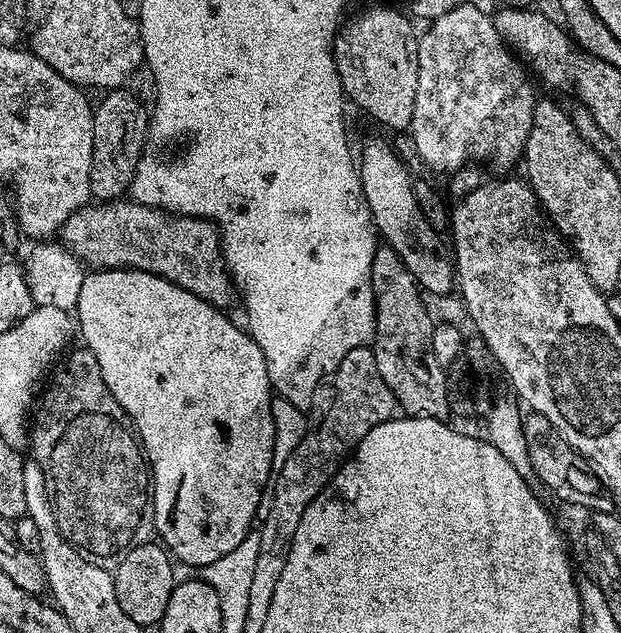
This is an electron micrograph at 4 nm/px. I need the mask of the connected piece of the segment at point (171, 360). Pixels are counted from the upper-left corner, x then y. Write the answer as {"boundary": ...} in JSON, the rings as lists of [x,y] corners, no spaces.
{"boundary":[[[92,270],[85,273],[74,311],[78,334],[84,337],[83,345],[90,352],[94,352],[94,360],[98,360],[98,368],[102,368],[102,380],[106,380],[106,388],[110,388],[114,400],[118,400],[118,404],[128,413],[128,419],[132,421],[136,437],[140,439],[147,457],[150,467],[152,514],[156,517],[155,533],[158,538],[160,534],[159,541],[177,563],[185,562],[193,568],[214,564],[214,560],[226,556],[226,552],[234,552],[234,548],[242,544],[242,540],[257,521],[259,501],[273,477],[271,460],[274,459],[275,430],[274,420],[271,419],[271,402],[274,391],[266,368],[266,356],[262,356],[262,348],[258,348],[247,329],[243,325],[235,326],[224,314],[227,313],[221,307],[212,306],[206,300],[178,288],[178,284],[141,270]]]}

